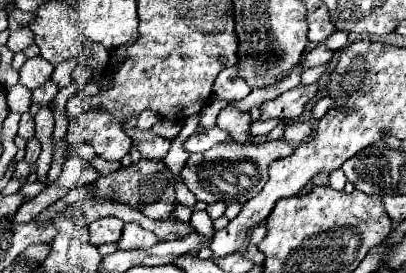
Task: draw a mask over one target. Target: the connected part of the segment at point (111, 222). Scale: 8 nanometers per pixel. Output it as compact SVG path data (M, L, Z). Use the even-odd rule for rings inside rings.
M100 218L90 224L90 242L94 246L100 244L116 244L122 236L124 222L120 218Z

